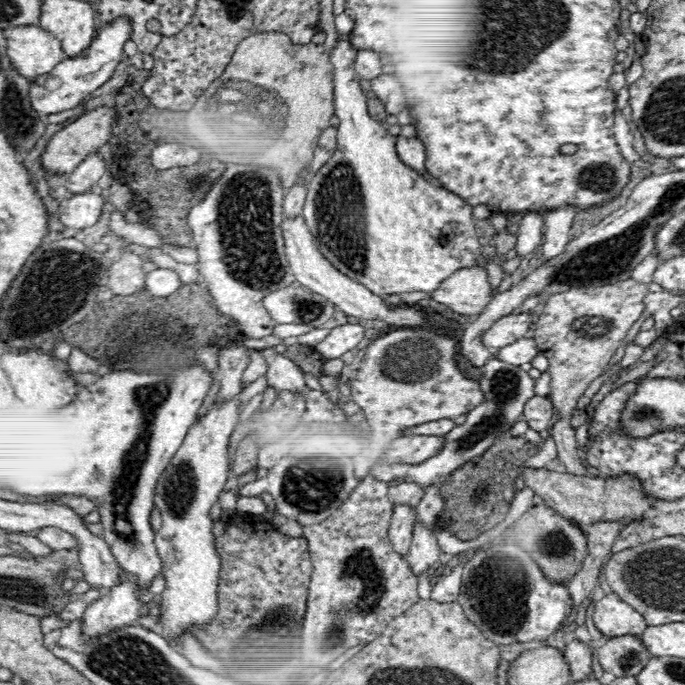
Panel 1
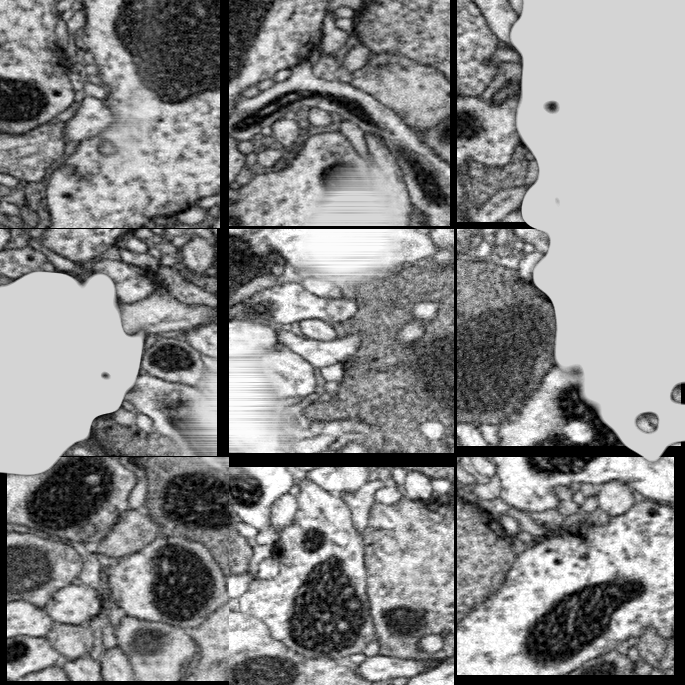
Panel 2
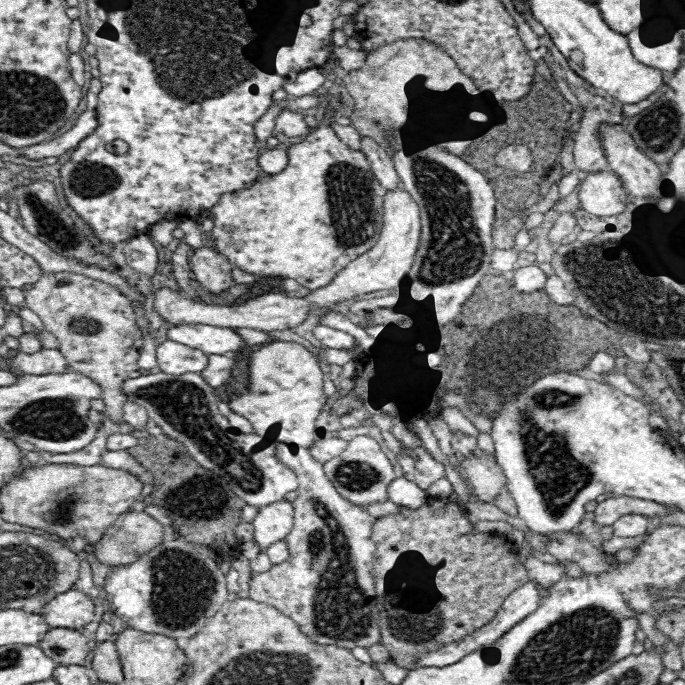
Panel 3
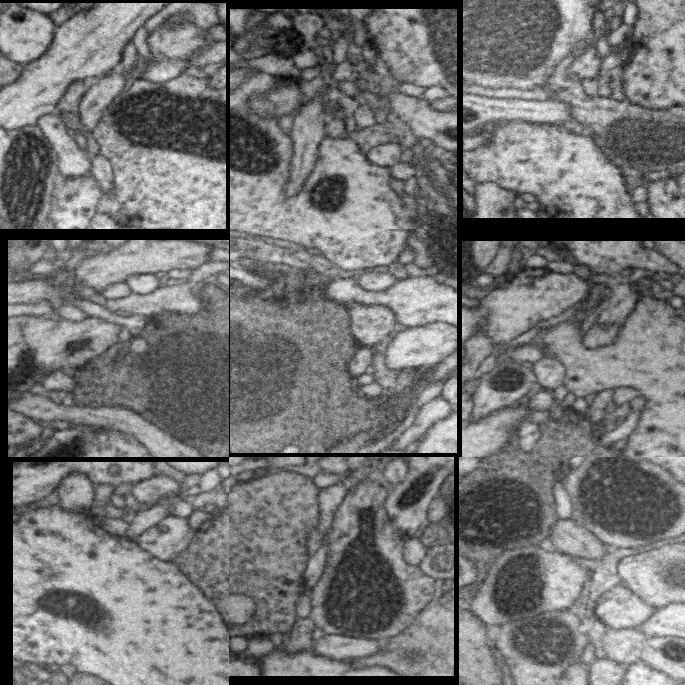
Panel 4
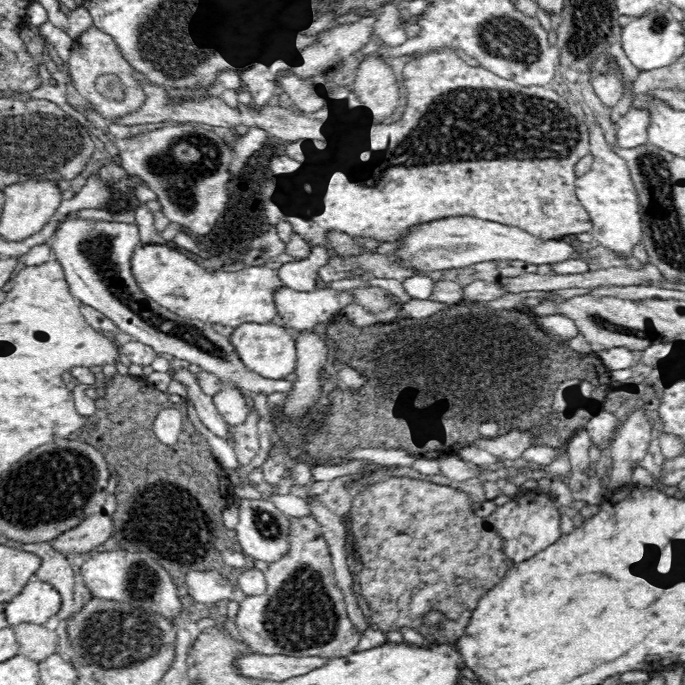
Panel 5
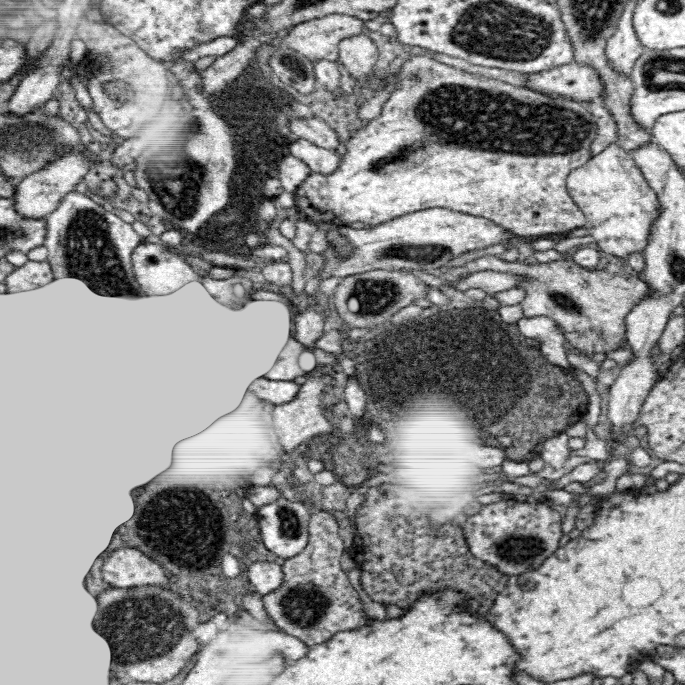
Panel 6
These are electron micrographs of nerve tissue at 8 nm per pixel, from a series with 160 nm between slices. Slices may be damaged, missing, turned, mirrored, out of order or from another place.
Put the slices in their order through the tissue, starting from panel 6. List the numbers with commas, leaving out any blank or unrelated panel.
6, 5, 4, 2, 3, 1

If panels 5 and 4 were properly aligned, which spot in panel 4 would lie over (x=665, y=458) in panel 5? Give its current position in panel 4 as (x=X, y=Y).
(x=37, y=470)

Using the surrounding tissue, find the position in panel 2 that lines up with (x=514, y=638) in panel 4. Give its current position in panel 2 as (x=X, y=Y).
(x=178, y=633)

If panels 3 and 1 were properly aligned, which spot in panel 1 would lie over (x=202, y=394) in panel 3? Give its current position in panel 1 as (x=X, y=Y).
(x=484, y=389)

